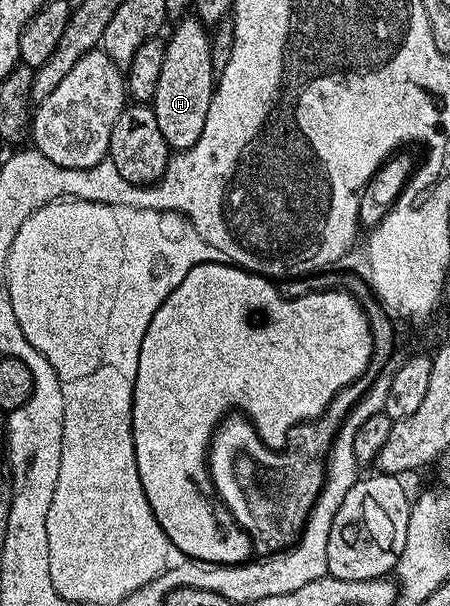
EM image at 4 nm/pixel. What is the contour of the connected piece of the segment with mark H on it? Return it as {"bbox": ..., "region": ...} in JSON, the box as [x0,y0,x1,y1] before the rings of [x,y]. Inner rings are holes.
{"bbox":[151,17,215,152],"region":[[[181,17],[174,23],[177,24],[173,32],[167,35],[163,73],[159,73],[159,85],[155,85],[151,106],[167,145],[179,152],[191,149],[191,145],[199,141],[199,133],[203,133],[207,109],[213,100],[215,76],[211,69],[211,35],[206,24],[196,17]]]}

